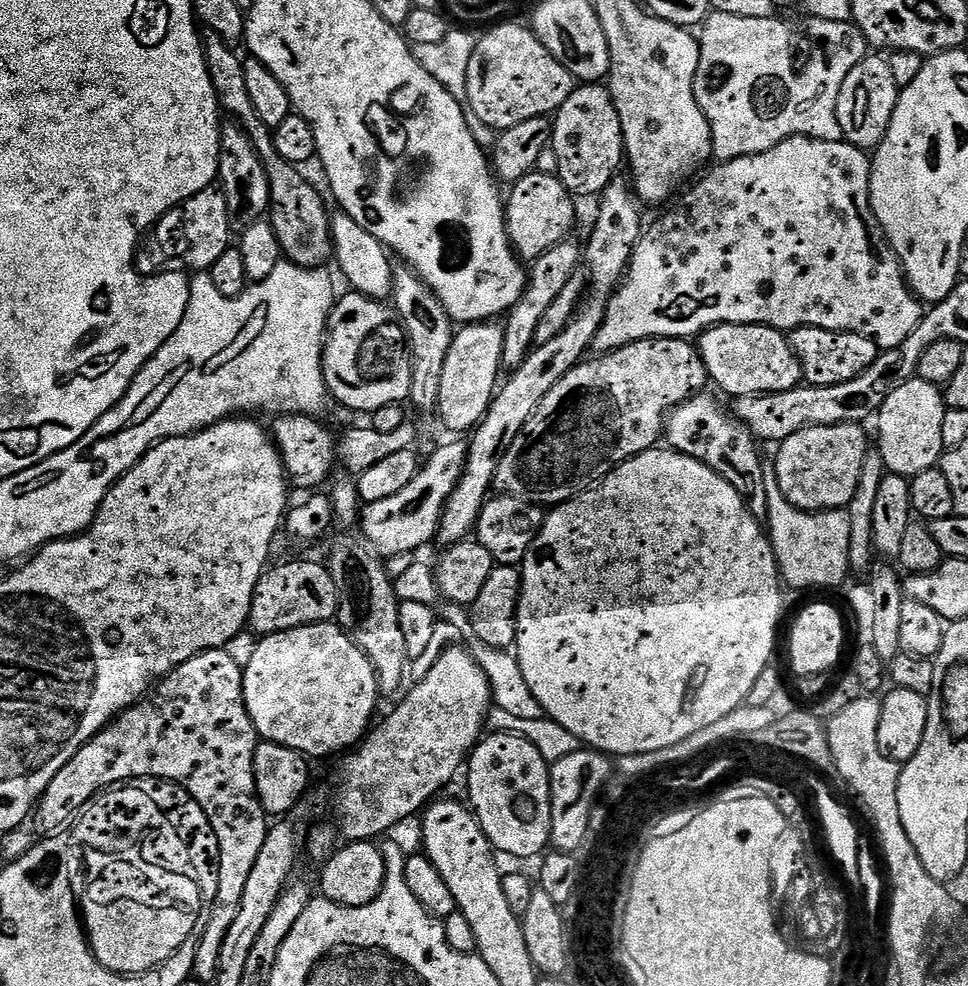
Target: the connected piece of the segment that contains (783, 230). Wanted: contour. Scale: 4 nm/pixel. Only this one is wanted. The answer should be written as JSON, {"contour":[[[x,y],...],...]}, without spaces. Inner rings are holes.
{"contour":[[[791,136],[788,140],[784,140],[778,146],[765,152],[726,160],[715,166],[717,168],[713,172],[705,171],[671,205],[673,208],[657,224],[652,224],[649,228],[647,225],[646,231],[637,240],[632,250],[632,263],[629,264],[622,283],[607,301],[604,321],[592,343],[592,348],[597,353],[612,352],[616,348],[634,343],[635,340],[696,338],[718,324],[765,324],[781,330],[821,328],[835,332],[857,332],[870,338],[881,350],[902,346],[902,342],[906,342],[906,338],[914,334],[914,330],[920,324],[920,319],[924,317],[925,309],[916,293],[908,287],[900,259],[896,257],[896,252],[888,243],[888,237],[885,236],[872,209],[870,202],[872,161],[865,149],[855,148],[854,145],[844,140],[826,142],[825,140],[811,140],[808,136]]]}

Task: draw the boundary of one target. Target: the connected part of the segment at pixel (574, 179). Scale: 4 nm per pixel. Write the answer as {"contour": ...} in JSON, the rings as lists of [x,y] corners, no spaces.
{"contour":[[[586,82],[579,85],[572,92],[570,98],[566,100],[554,114],[551,151],[554,150],[556,158],[557,175],[568,190],[574,194],[596,194],[601,195],[609,182],[617,177],[620,164],[623,165],[624,135],[621,132],[621,119],[618,118],[617,107],[614,106],[612,95],[605,85],[598,82]]]}

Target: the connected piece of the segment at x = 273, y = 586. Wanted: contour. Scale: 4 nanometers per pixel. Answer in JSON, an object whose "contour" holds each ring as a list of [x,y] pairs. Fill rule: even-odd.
{"contour":[[[292,560],[289,564],[269,567],[260,578],[252,599],[248,624],[257,637],[294,630],[307,624],[326,624],[337,619],[342,593],[331,571],[312,560]]]}

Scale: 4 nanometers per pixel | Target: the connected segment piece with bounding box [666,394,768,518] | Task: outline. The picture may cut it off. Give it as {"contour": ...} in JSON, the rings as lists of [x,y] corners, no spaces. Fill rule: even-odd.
{"contour":[[[697,394],[685,404],[679,404],[668,414],[666,421],[667,447],[686,454],[714,470],[738,494],[758,518],[768,515],[766,502],[766,465],[760,457],[761,445],[752,431],[731,411],[728,412],[709,394]],[[760,447],[760,448],[759,448]]]}

